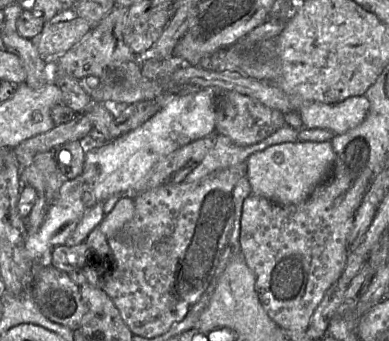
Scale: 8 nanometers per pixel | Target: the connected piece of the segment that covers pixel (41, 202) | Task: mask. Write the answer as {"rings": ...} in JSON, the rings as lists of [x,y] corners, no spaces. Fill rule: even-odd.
{"rings":[[[54,150],[34,155],[28,166],[21,168],[20,181],[23,186],[36,190],[37,198],[32,211],[27,216],[28,232],[36,231],[44,221],[49,205],[67,180],[55,158]]]}

